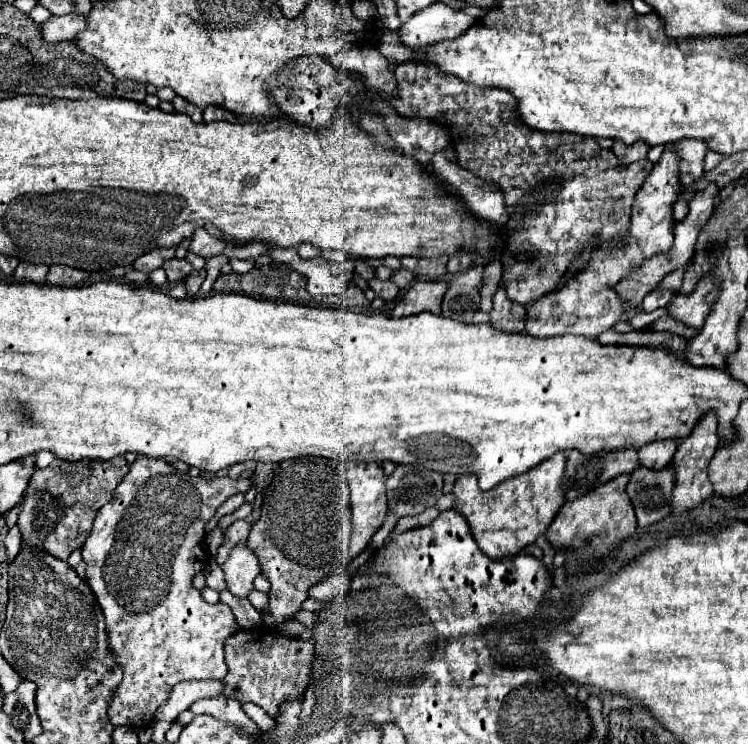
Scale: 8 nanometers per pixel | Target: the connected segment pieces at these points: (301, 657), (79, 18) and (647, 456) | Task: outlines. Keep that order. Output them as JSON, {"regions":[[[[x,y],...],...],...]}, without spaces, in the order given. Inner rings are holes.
{"regions":[[[[265,626],[237,630],[225,642],[225,662],[229,670],[223,678],[221,694],[241,704],[253,702],[263,708],[271,718],[275,718],[283,702],[303,698],[311,680],[315,658],[317,656],[313,640],[283,636],[277,630],[265,630]]],[[[71,12],[65,16],[51,16],[41,24],[41,36],[49,44],[59,44],[65,40],[73,40],[73,34],[85,28],[85,16]]],[[[661,440],[661,442],[653,442],[649,446],[643,446],[637,452],[639,452],[641,466],[653,468],[653,470],[663,470],[671,464],[675,450],[677,450],[675,440]]]]}

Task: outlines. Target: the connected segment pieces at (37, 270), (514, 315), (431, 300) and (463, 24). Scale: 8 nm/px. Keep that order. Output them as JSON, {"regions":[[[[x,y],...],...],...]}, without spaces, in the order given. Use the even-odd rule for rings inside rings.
{"regions":[[[[19,262],[19,266],[13,272],[13,278],[17,282],[33,282],[33,284],[45,284],[47,276],[45,264],[31,264],[31,262]]],[[[497,290],[493,296],[493,310],[491,310],[491,326],[503,332],[523,332],[525,328],[525,306],[517,302],[509,302],[505,298],[505,290]]],[[[417,282],[397,302],[393,316],[413,316],[421,312],[441,314],[441,298],[445,294],[445,282]]],[[[435,2],[425,10],[413,14],[413,18],[399,26],[397,34],[401,44],[409,48],[423,48],[433,42],[453,40],[463,34],[475,20],[461,10],[453,10],[443,2]]]]}

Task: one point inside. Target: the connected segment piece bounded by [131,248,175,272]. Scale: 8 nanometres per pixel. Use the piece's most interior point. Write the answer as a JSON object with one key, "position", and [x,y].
{"position":[151,260]}

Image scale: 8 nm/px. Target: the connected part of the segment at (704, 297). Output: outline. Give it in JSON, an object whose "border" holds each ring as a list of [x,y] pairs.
{"border":[[[709,276],[701,278],[691,296],[675,296],[669,302],[669,314],[691,328],[697,328],[705,324],[705,318],[709,316],[709,308],[715,302],[717,294],[719,288],[715,286],[715,282]]]}

